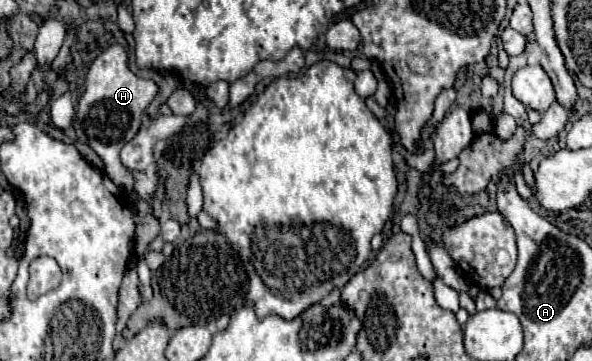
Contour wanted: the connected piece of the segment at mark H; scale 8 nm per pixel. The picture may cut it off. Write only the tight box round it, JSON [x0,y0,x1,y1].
[73,45,159,189]

